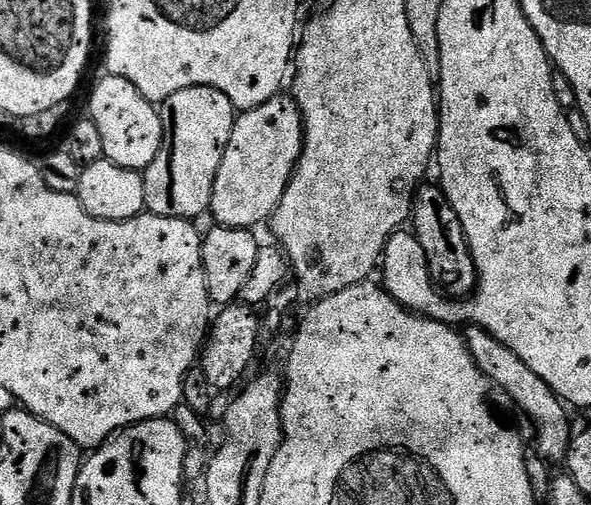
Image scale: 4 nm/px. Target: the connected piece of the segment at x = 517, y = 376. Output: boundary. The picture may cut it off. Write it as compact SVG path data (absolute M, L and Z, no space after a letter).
M478 325L467 326L463 330L463 337L473 361L480 371L497 388L498 386L508 393L511 401L517 409L524 413L534 427L538 437L536 450L548 463L561 464L570 449L572 432L568 421L567 406L562 399L555 395L550 387L544 383L544 379L536 375L534 371L514 351L504 347L494 336L488 335Z

